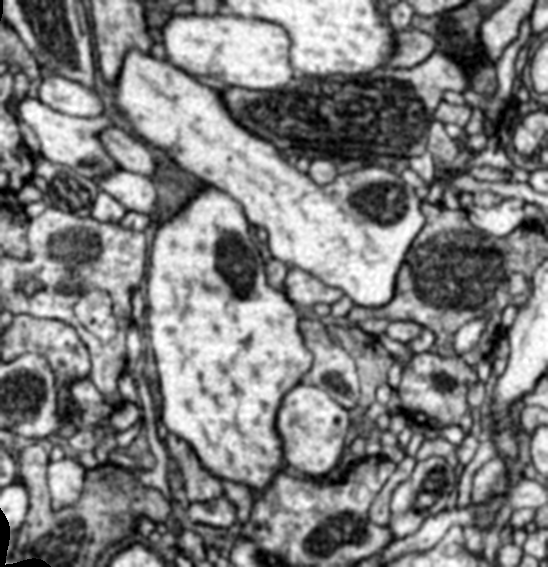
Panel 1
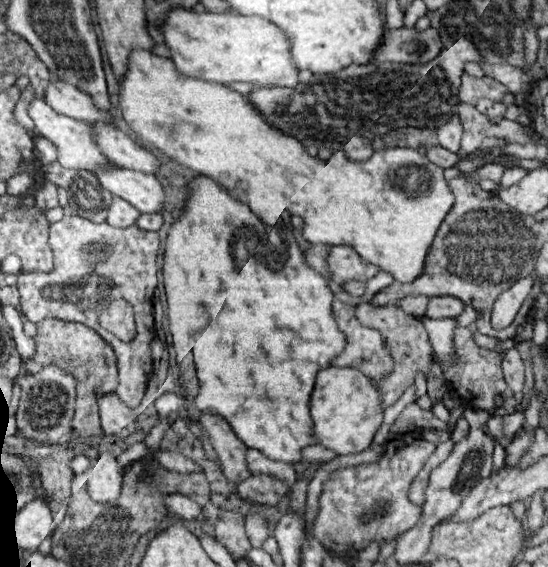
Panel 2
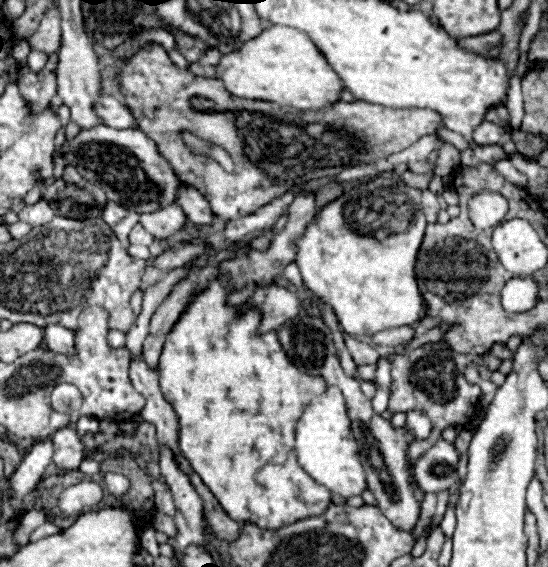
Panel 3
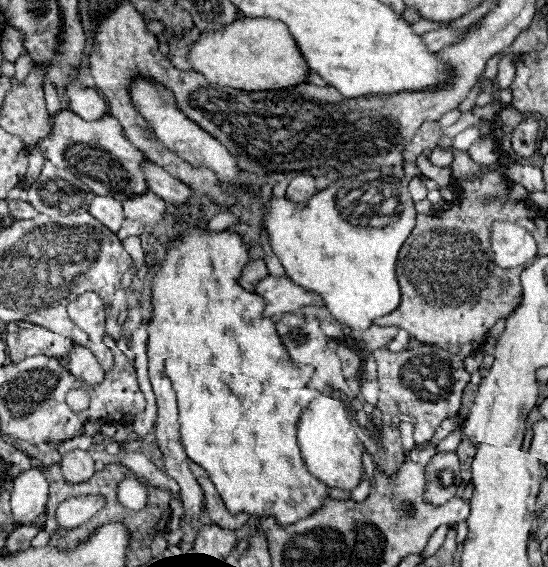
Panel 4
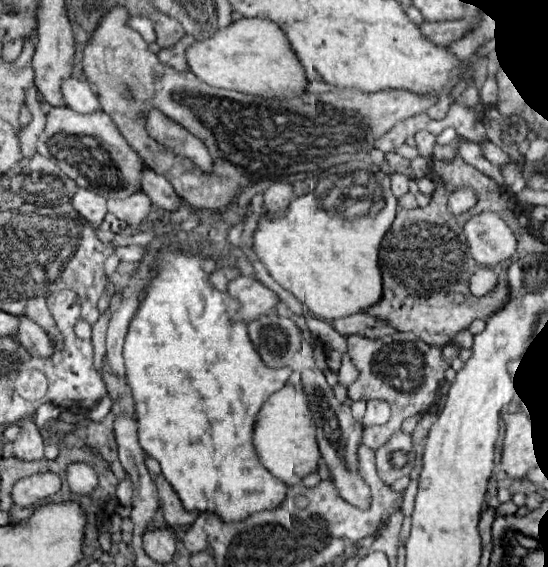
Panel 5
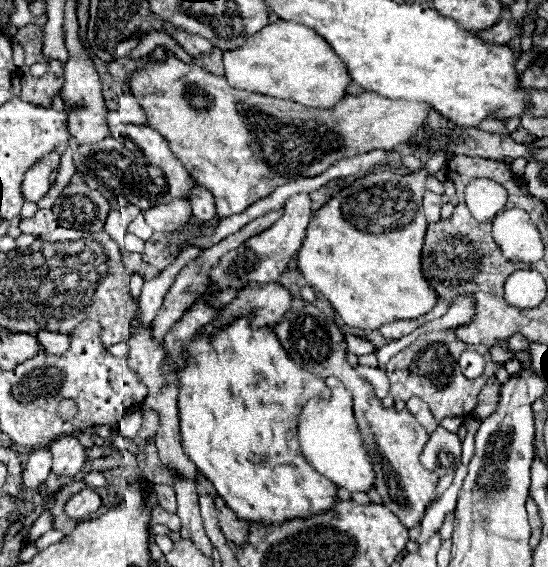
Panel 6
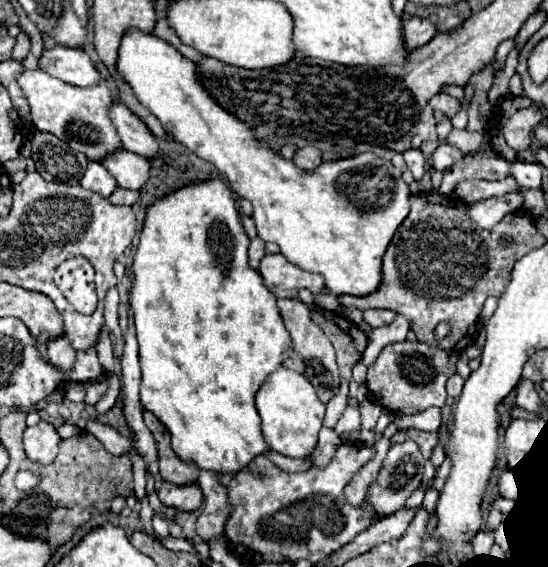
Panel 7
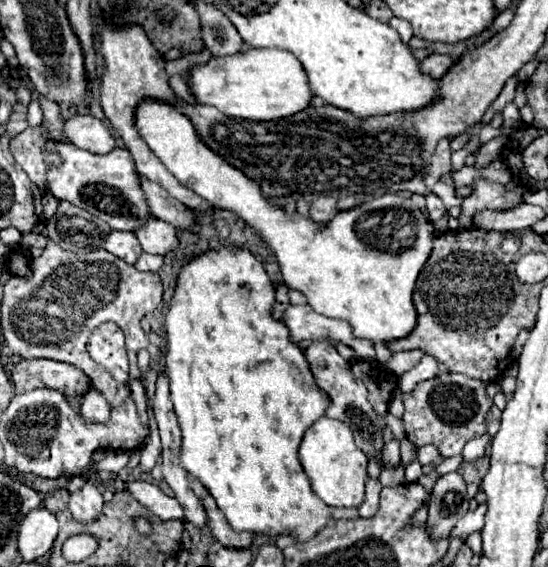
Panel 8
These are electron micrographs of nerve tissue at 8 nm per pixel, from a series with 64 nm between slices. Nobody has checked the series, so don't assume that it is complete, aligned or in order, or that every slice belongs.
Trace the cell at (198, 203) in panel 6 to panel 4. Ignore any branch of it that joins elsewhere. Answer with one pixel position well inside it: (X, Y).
(176, 193)

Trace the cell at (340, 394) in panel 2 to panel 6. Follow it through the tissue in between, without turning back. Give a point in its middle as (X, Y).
(330, 440)

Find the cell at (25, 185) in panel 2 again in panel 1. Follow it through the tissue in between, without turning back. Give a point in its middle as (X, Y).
(0, 181)

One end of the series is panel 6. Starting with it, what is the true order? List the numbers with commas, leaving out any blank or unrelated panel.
6, 3, 5, 4, 8, 7, 1, 2

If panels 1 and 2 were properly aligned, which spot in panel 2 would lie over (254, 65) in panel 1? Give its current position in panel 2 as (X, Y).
(265, 65)

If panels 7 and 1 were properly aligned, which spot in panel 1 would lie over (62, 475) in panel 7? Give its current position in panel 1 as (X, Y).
(91, 506)

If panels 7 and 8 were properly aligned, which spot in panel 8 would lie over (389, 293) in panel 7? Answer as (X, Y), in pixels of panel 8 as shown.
(419, 330)

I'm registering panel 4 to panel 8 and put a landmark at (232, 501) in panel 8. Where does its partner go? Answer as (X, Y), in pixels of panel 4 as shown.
(224, 474)

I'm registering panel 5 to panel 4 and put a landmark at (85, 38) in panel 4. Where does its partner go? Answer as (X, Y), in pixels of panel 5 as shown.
(74, 29)

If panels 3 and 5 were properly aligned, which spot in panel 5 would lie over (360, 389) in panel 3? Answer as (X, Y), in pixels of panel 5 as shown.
(324, 374)

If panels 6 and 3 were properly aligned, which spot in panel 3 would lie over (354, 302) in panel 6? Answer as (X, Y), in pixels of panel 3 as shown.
(354, 311)

